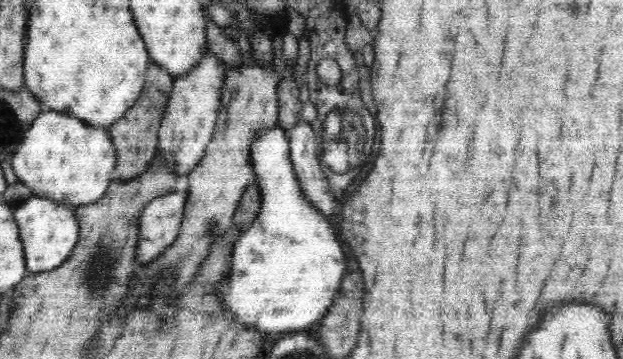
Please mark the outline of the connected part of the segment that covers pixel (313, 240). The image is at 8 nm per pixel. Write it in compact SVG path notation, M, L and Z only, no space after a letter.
M280 124L257 131L249 145L253 173L257 174L257 187L261 192L261 209L247 231L236 239L232 251L229 283L221 283L221 299L229 303L229 311L237 315L239 323L257 325L257 331L283 333L305 327L315 327L328 314L340 290L345 275L343 245L337 241L327 218L305 199L290 160L290 138Z

